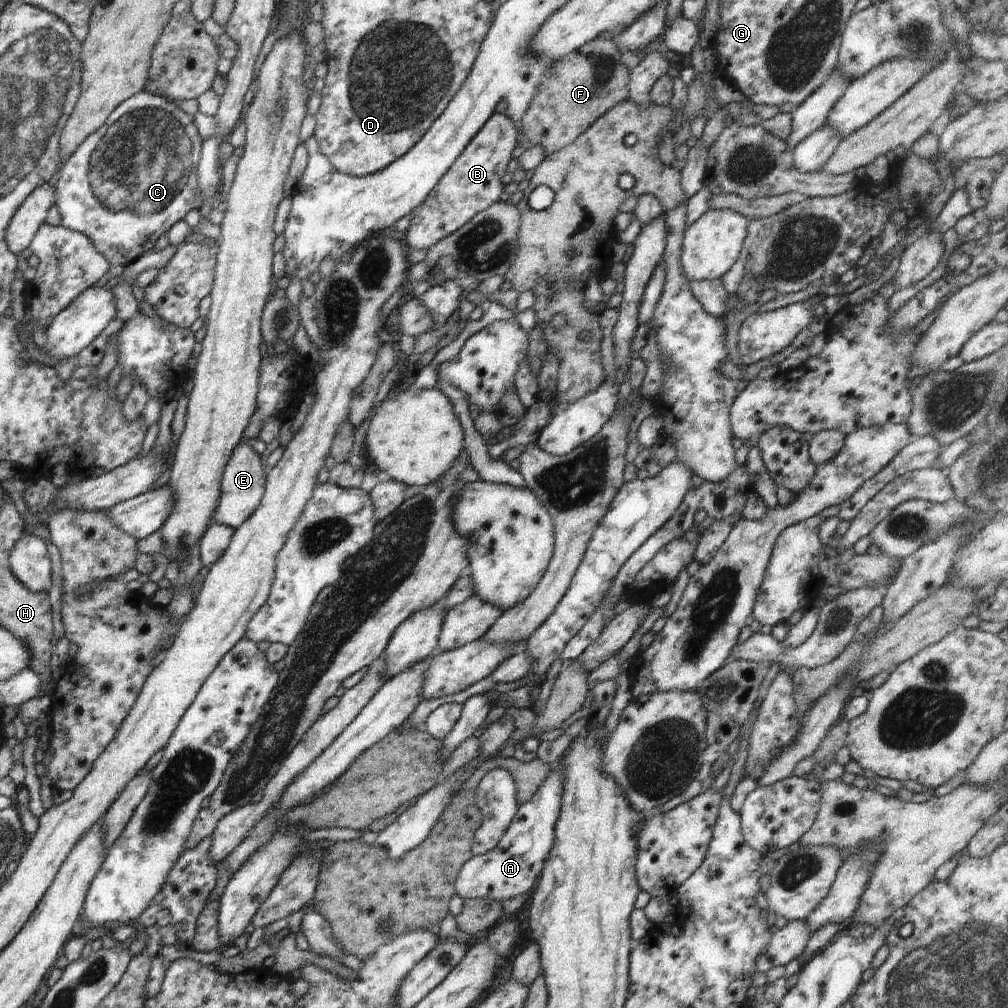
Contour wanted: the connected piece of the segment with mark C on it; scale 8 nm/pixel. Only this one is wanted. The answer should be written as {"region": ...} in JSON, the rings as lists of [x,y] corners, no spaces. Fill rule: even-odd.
{"region":[[[142,90],[128,100],[122,102],[106,119],[106,122],[92,134],[89,134],[79,145],[78,148],[61,164],[60,179],[55,185],[55,204],[58,206],[61,216],[62,227],[85,234],[94,245],[94,248],[112,264],[120,264],[127,267],[142,254],[154,250],[154,244],[162,234],[167,234],[168,230],[183,219],[192,208],[200,208],[199,184],[197,181],[198,163],[201,159],[201,146],[203,140],[198,134],[193,117],[179,109],[173,102],[167,101],[158,95],[148,94]]]}

